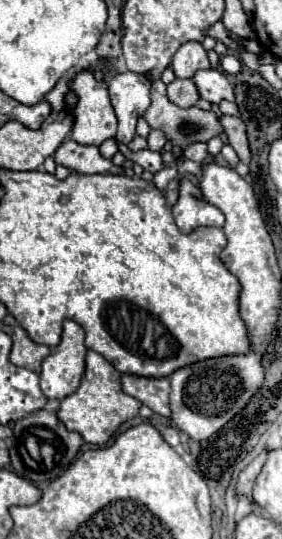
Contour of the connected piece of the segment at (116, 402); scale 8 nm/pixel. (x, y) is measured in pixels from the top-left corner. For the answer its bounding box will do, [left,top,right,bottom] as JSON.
[57,350,143,446]

